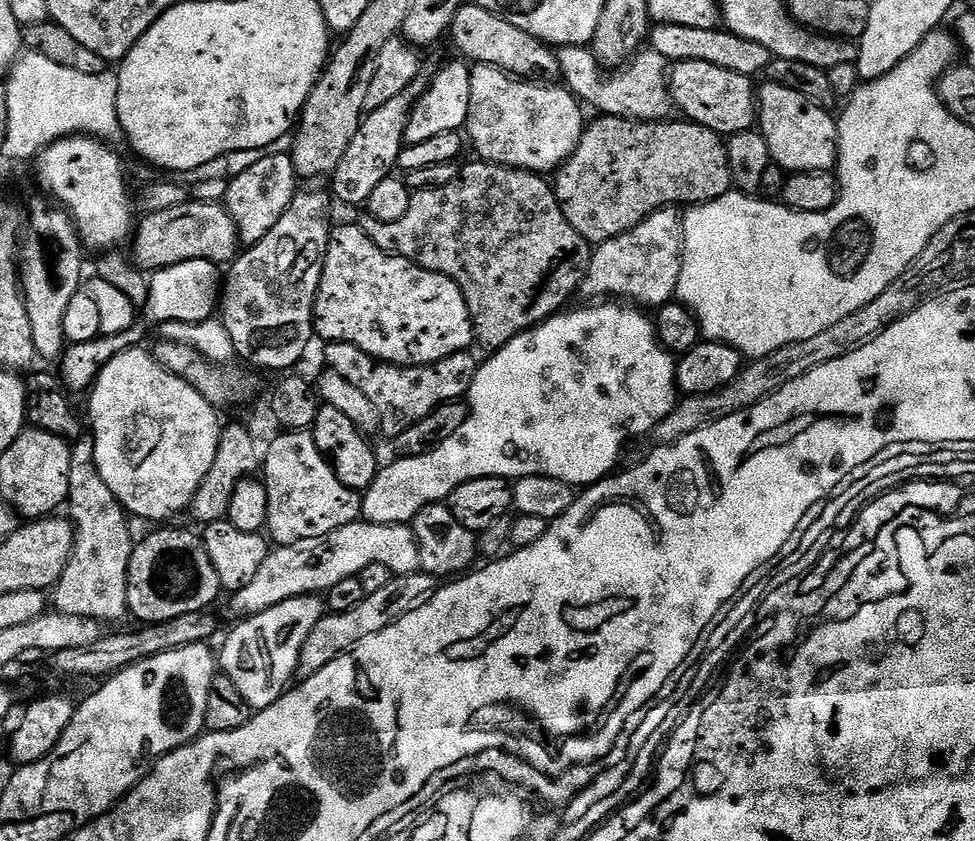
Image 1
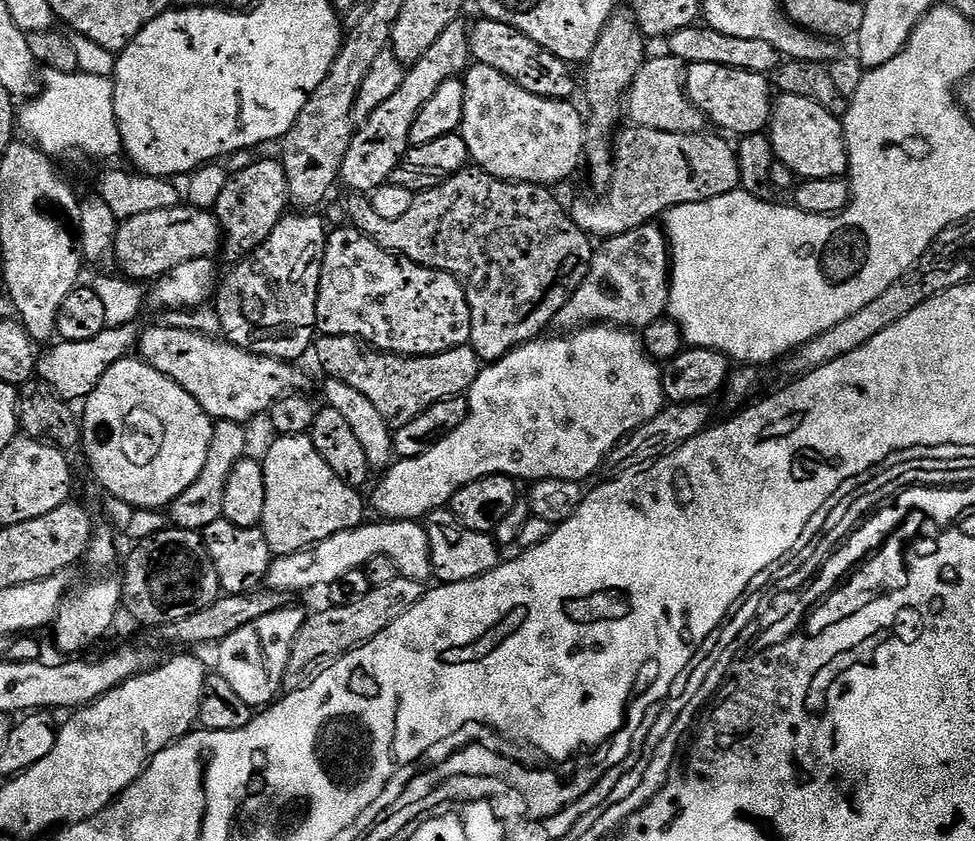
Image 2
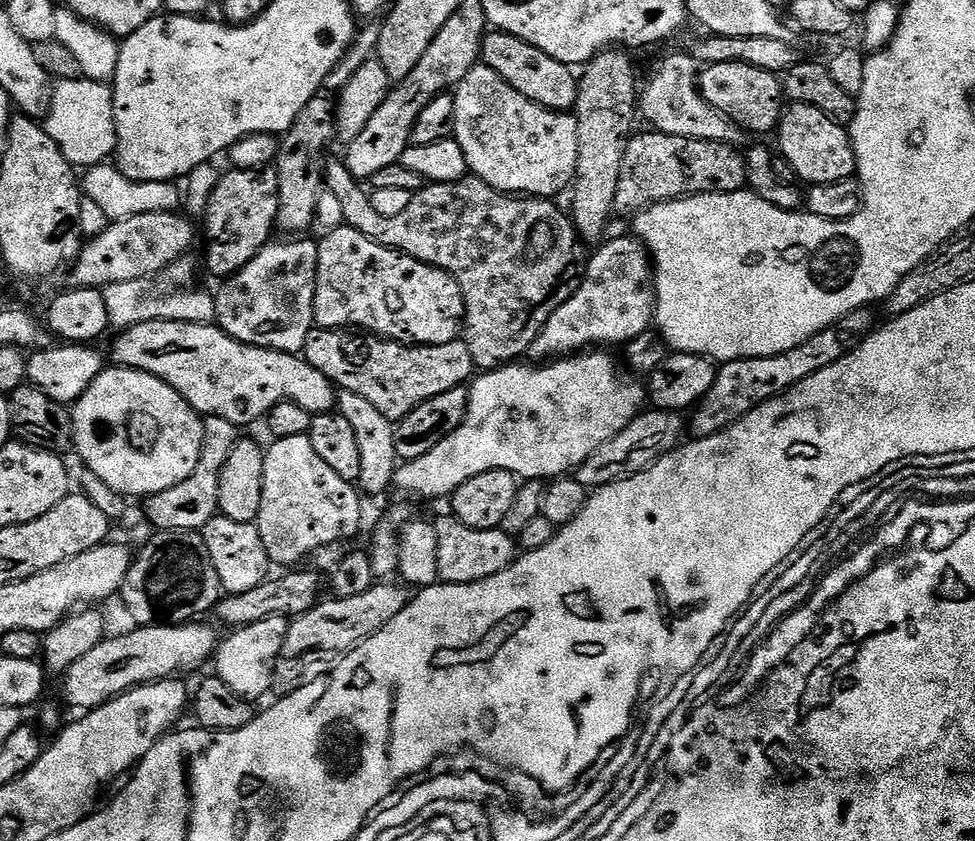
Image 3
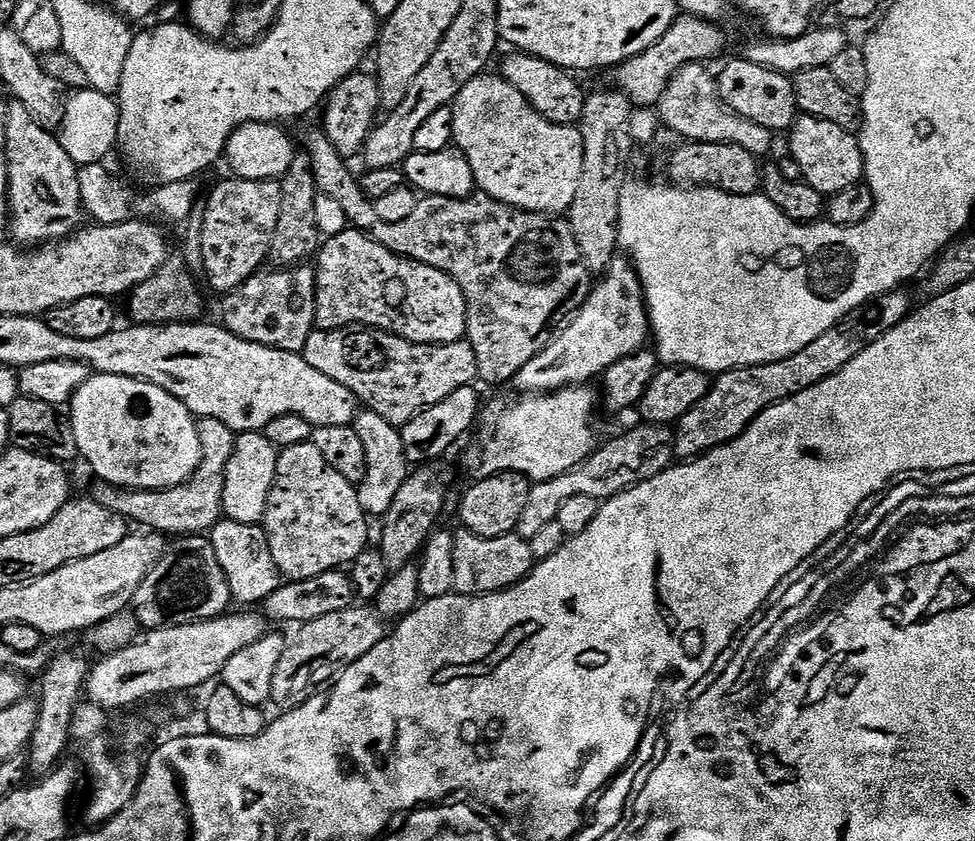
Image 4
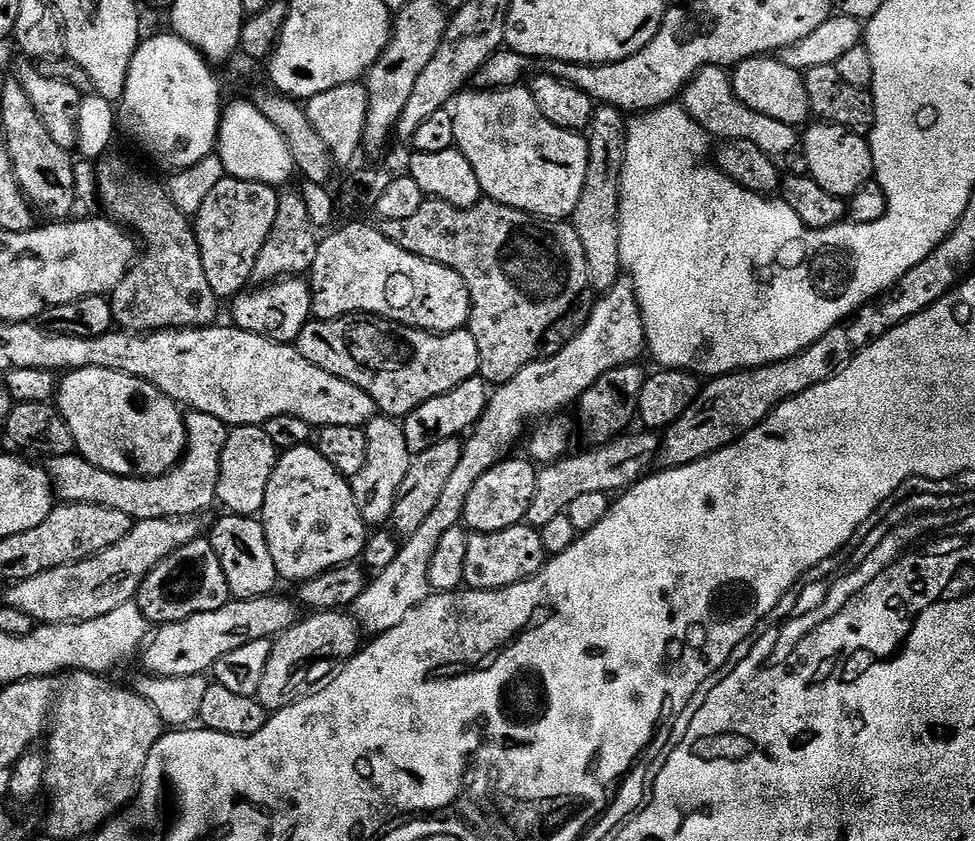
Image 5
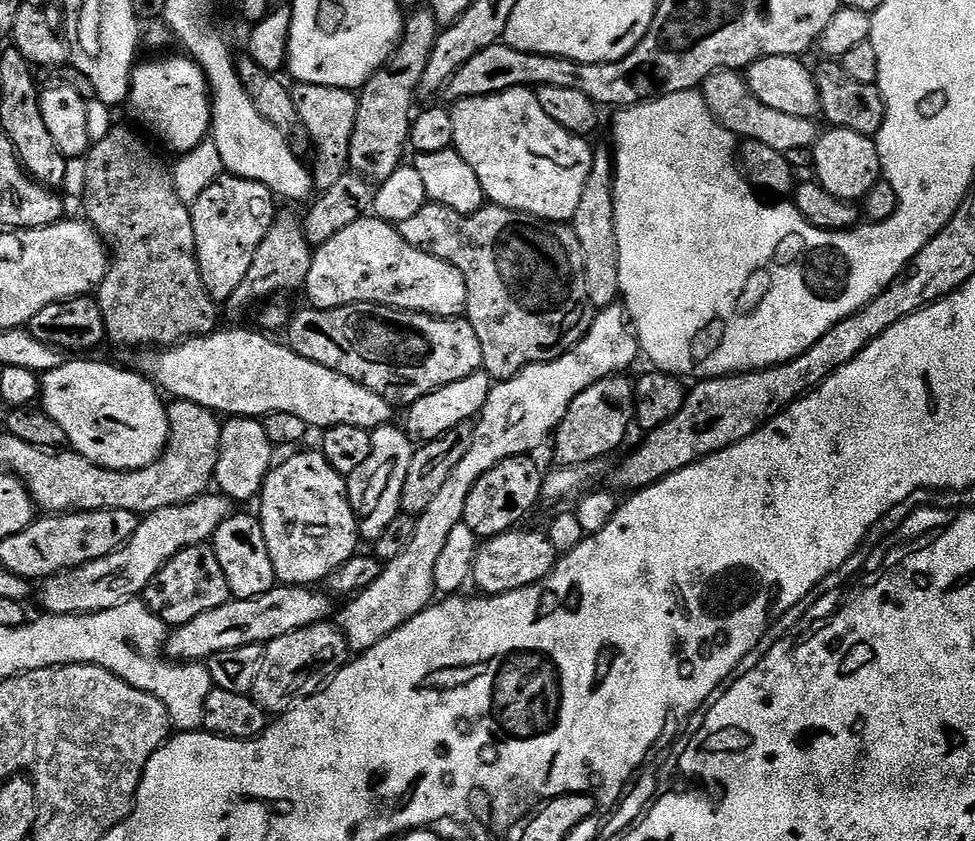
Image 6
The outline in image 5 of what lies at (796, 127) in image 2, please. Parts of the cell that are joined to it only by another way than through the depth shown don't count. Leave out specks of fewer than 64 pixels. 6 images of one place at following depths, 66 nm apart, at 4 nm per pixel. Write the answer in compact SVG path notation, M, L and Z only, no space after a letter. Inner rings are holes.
M827 122L809 123L806 131L802 136L802 151L809 163L808 175L822 190L847 198L873 179L872 145L865 137Z

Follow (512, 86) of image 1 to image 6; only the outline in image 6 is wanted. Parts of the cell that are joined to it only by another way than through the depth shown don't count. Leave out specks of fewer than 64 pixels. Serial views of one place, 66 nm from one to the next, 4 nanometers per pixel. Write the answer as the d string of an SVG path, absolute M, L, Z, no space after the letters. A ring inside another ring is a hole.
M511 88L493 96L457 100L450 111L454 118L452 147L470 162L485 197L495 207L525 212L538 220L572 221L592 169L594 148L585 137L562 130L549 118L533 89Z

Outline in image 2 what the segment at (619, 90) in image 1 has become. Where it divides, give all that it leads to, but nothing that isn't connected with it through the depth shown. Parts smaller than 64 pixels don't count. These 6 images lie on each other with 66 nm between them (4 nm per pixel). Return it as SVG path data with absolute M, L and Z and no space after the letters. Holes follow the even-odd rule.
M663 54L645 59L642 70L638 70L638 78L628 87L626 97L626 116L637 128L662 130L674 134L690 134L705 131L706 121L702 110L690 102L688 92L684 89L684 61L671 54Z

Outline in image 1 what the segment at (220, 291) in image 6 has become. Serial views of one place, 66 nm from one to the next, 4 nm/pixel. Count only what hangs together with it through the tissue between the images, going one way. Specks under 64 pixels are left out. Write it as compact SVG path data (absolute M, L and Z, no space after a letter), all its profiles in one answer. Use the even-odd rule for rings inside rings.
M287 151L264 154L261 160L253 162L249 168L244 168L233 180L227 181L228 189L223 198L223 205L228 209L230 218L240 235L241 245L251 246L262 242L278 218L286 214L290 202L298 191L298 177L294 170L294 162Z

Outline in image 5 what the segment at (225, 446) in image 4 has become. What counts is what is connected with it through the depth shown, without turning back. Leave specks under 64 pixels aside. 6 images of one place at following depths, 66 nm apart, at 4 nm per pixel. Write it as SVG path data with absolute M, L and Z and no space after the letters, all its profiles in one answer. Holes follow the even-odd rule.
M194 411L187 413L186 423L188 447L179 464L164 476L119 476L94 466L79 454L54 456L47 461L46 469L55 495L65 504L93 504L122 510L122 514L134 522L179 516L199 517L200 512L217 503L218 470L230 428L214 418L214 414Z

